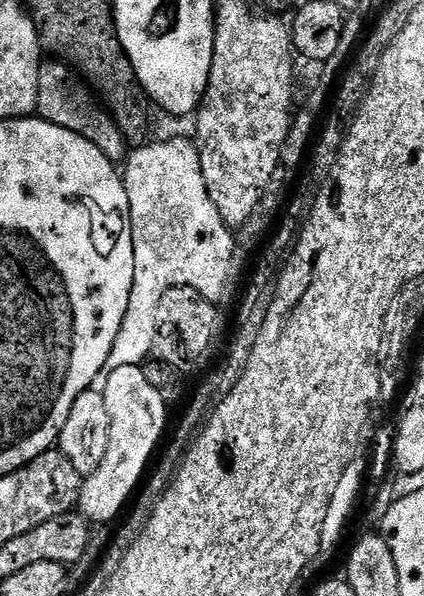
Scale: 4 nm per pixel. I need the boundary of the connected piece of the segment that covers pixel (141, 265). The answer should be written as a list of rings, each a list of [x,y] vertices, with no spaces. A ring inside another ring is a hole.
[[[186,136],[134,148],[125,159],[121,176],[131,208],[133,291],[113,351],[109,351],[108,370],[142,366],[143,360],[152,356],[157,303],[165,291],[193,287],[205,299],[222,302],[227,280],[233,277],[230,261],[236,236],[209,199],[198,146]]]

